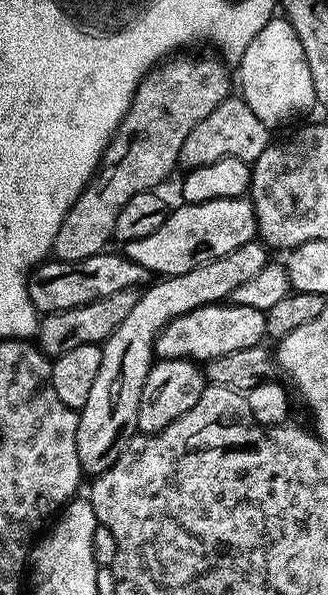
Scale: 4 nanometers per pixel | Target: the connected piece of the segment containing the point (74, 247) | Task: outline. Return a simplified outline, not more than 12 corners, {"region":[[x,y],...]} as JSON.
{"region":[[220,58],[149,68],[52,254],[106,250],[117,214],[176,168],[230,98]]}

